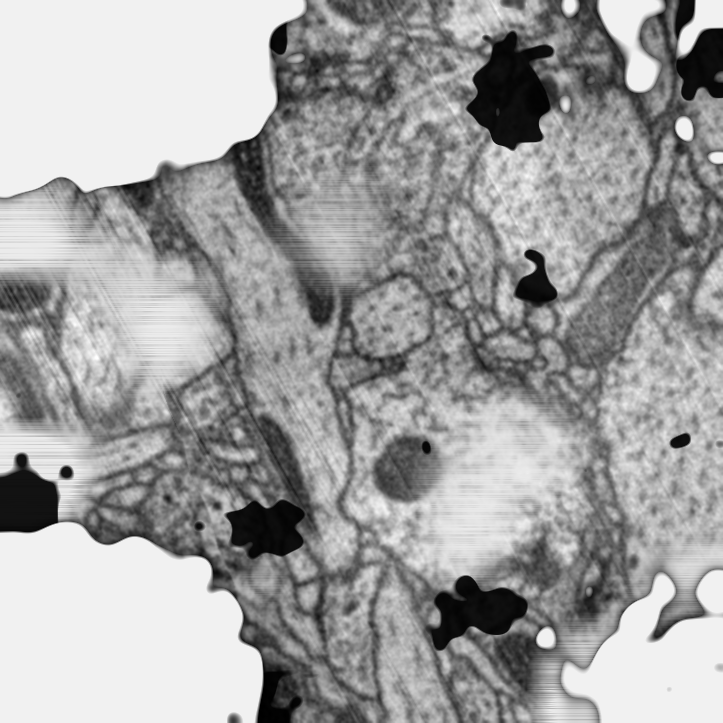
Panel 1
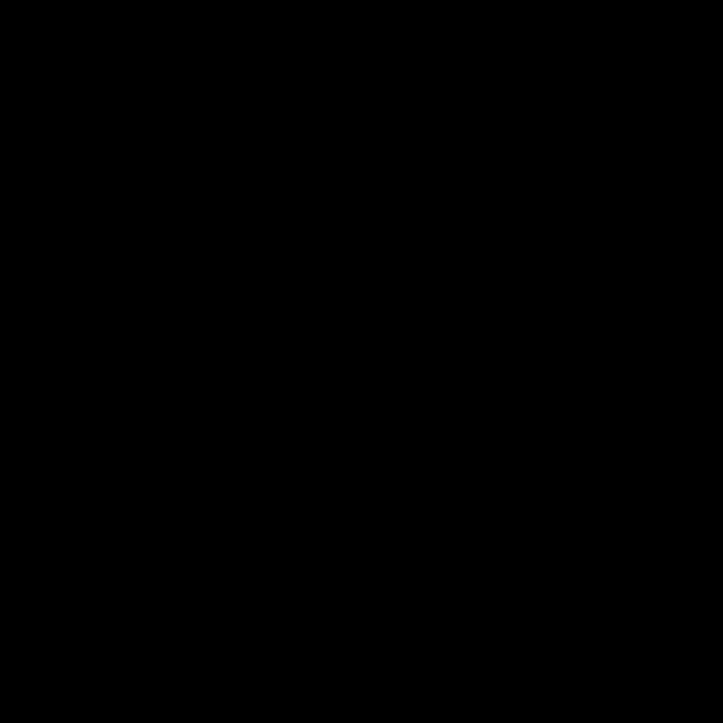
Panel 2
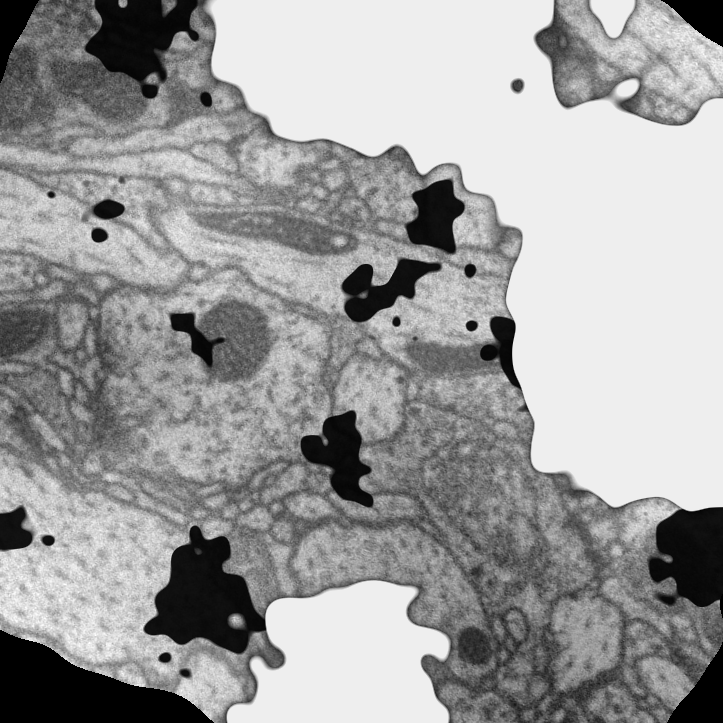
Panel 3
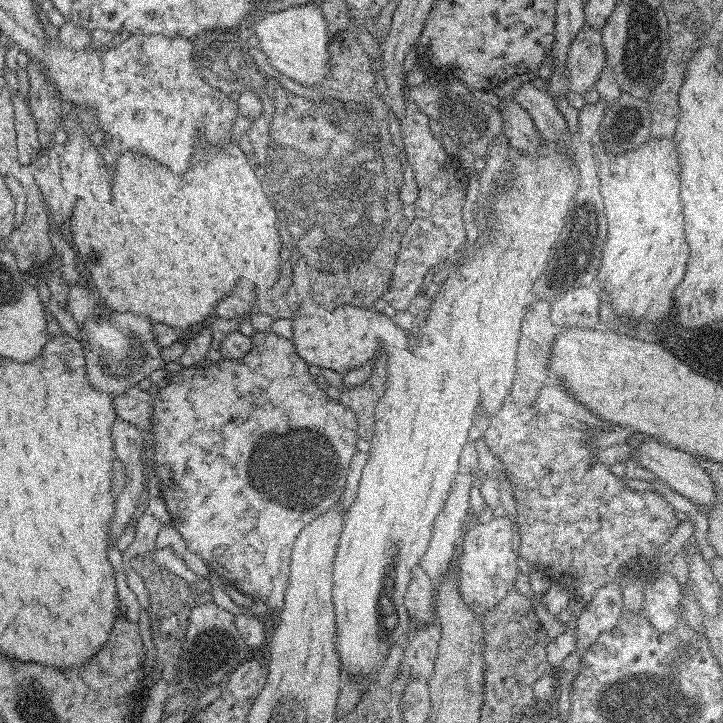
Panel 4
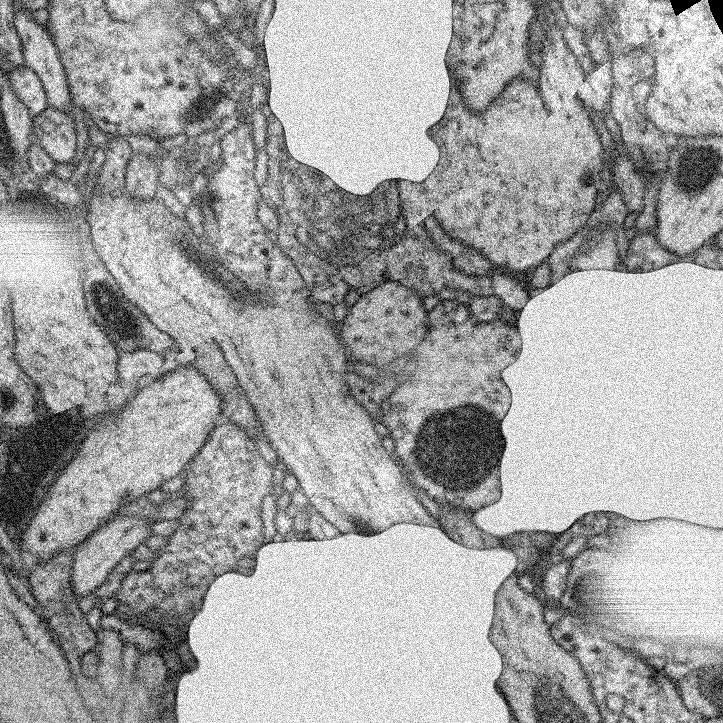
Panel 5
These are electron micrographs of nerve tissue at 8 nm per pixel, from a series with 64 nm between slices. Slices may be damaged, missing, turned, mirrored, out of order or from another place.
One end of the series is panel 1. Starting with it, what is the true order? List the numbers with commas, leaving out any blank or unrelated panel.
1, 3, 5, 4

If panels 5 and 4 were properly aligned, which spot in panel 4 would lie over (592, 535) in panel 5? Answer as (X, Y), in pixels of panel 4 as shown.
(196, 595)

